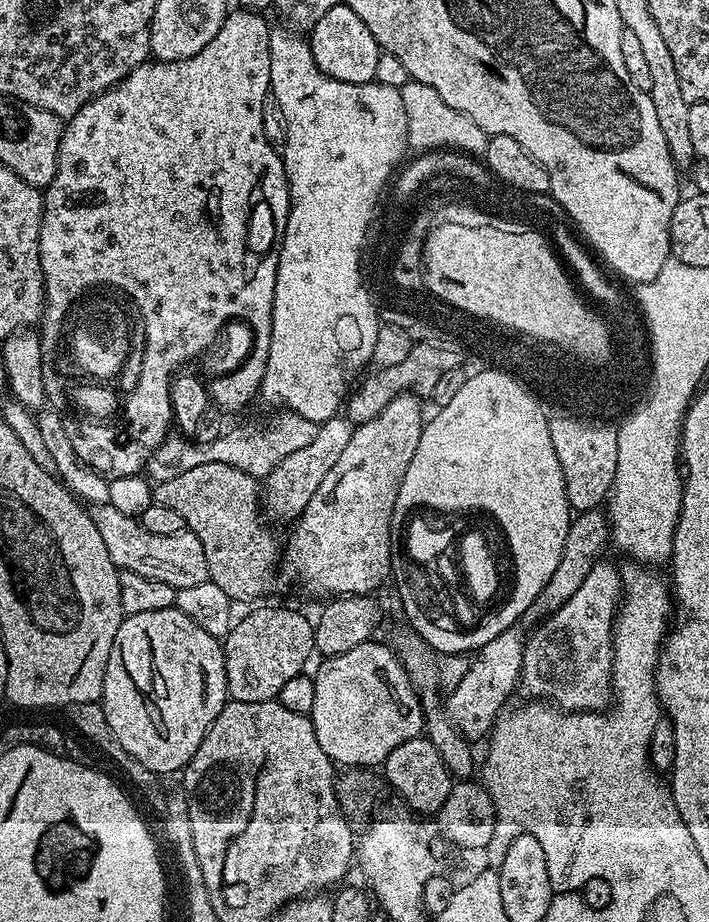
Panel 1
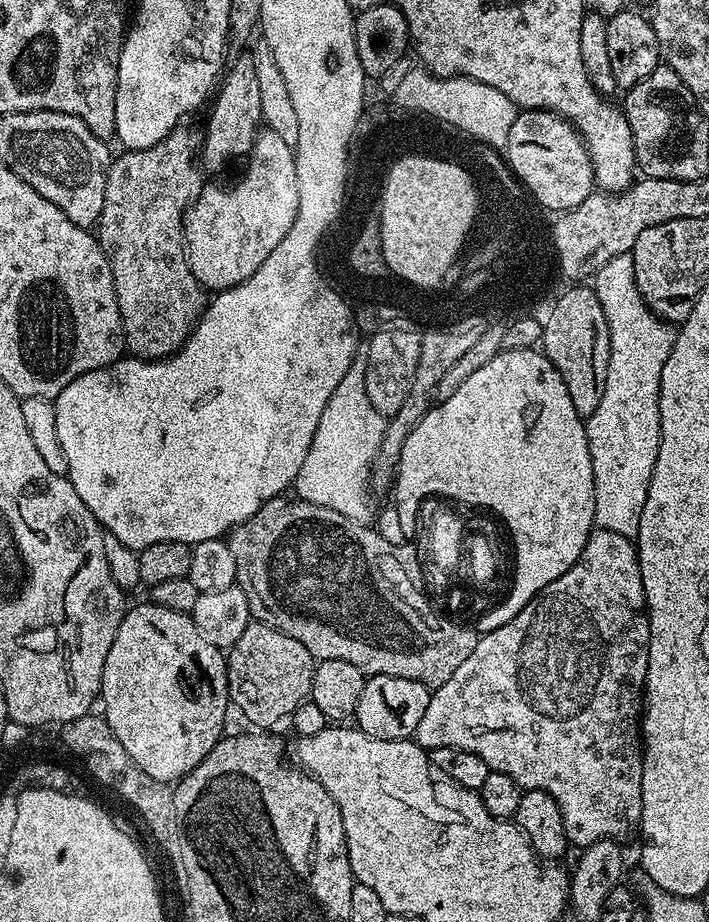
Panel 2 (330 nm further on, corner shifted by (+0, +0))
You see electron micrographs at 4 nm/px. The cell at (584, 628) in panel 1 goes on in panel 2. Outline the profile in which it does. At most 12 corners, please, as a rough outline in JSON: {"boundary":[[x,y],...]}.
{"boundary":[[593,527],[432,692],[414,739],[639,825],[650,626]]}

